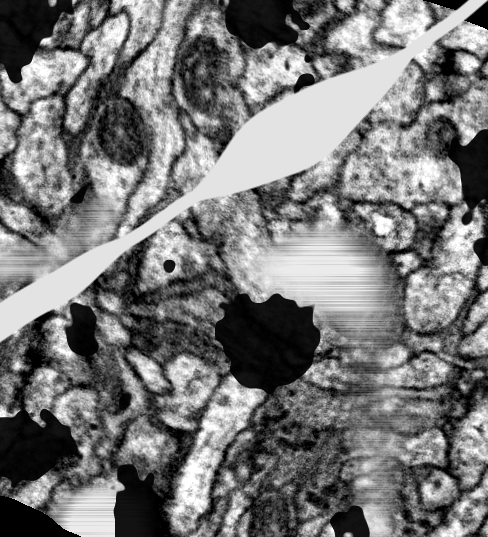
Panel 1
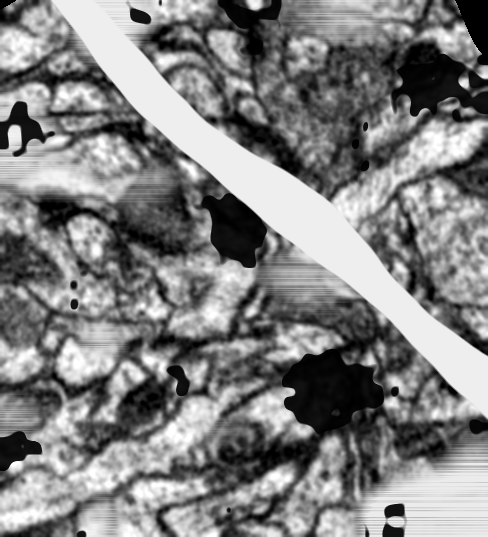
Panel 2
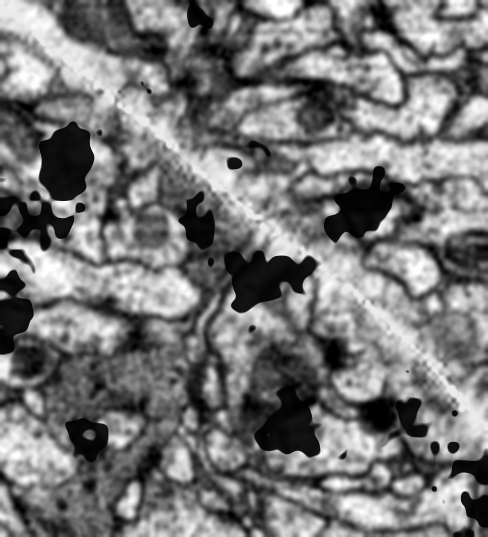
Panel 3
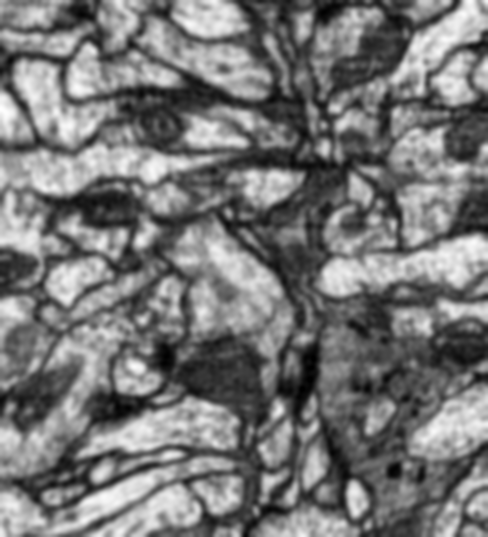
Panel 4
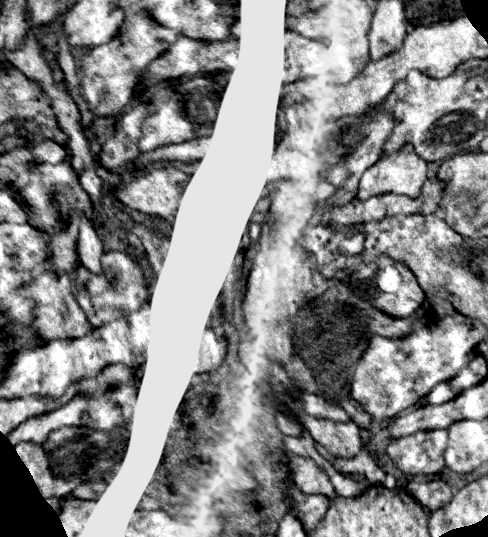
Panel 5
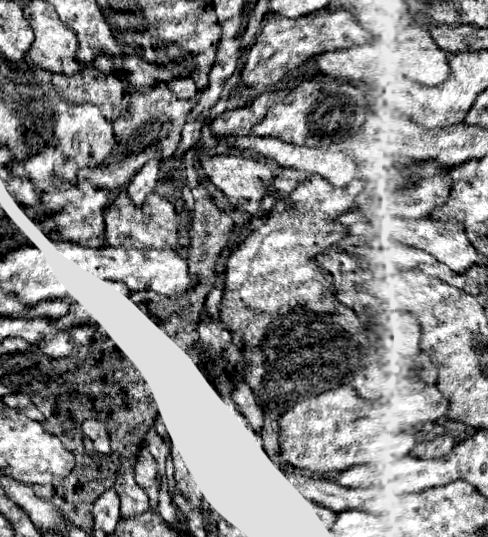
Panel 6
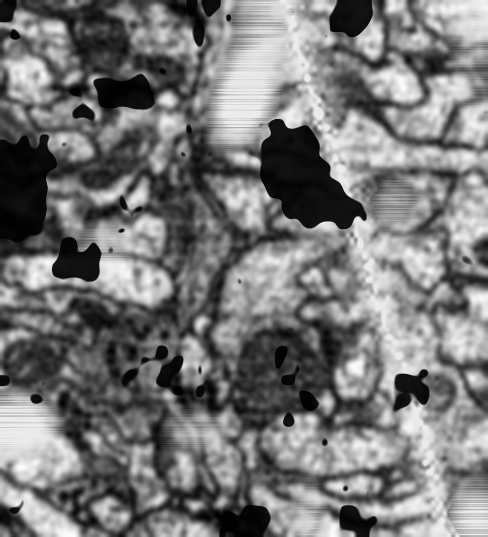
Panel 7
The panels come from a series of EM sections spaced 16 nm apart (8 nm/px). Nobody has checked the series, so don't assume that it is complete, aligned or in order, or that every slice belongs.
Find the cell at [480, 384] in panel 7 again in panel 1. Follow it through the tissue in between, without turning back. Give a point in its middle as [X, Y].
[436, 87]

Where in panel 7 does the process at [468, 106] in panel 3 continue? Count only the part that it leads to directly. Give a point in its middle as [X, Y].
[472, 122]

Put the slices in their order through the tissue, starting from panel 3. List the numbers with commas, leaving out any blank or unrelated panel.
3, 2, 4, 5, 6, 1, 7

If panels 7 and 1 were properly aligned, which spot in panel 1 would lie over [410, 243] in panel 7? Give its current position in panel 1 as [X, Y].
[257, 64]

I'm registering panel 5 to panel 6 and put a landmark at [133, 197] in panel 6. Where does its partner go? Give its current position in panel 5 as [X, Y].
[90, 267]

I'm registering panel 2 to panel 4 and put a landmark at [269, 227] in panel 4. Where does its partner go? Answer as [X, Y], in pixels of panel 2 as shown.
[282, 308]

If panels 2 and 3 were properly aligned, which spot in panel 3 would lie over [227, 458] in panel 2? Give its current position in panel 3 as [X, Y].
[330, 113]

